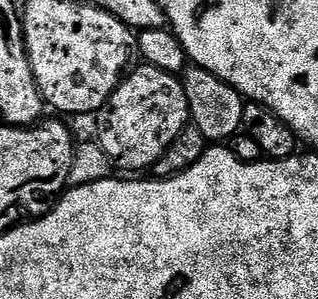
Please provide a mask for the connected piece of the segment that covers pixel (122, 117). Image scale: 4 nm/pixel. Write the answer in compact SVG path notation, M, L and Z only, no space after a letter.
M138 66L130 70L115 89L100 112L99 142L114 168L125 173L141 173L159 162L165 151L190 122L185 84L176 75L169 75L158 67Z

